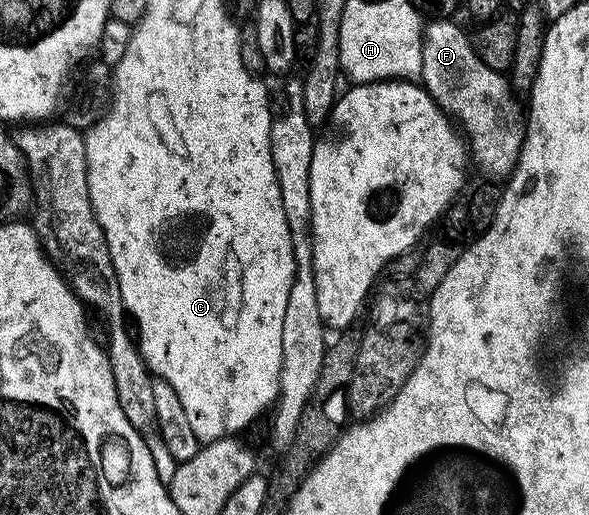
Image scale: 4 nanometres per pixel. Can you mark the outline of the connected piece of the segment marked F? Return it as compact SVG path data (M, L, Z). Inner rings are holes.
M433 18L424 25L420 83L446 116L459 125L472 163L474 160L489 176L508 177L517 164L523 136L520 131L509 132L509 124L505 121L506 77L491 70L477 57L467 32L465 36L464 30L453 22L449 18Z

